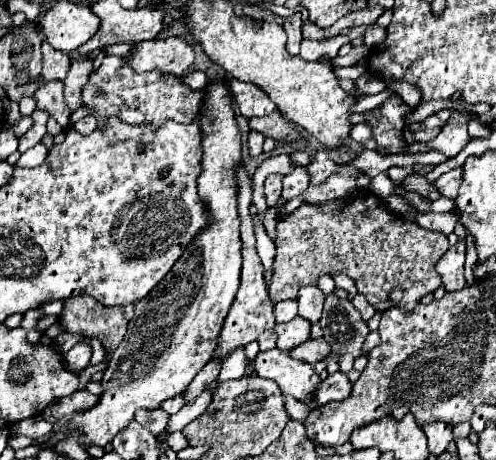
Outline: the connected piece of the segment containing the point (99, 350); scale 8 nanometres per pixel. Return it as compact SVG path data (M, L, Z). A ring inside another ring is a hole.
M86 338L85 341L88 342L92 347L92 358L94 360L90 360L89 365L95 366L103 362L105 360L104 357L106 355L106 352L101 342L96 338Z

